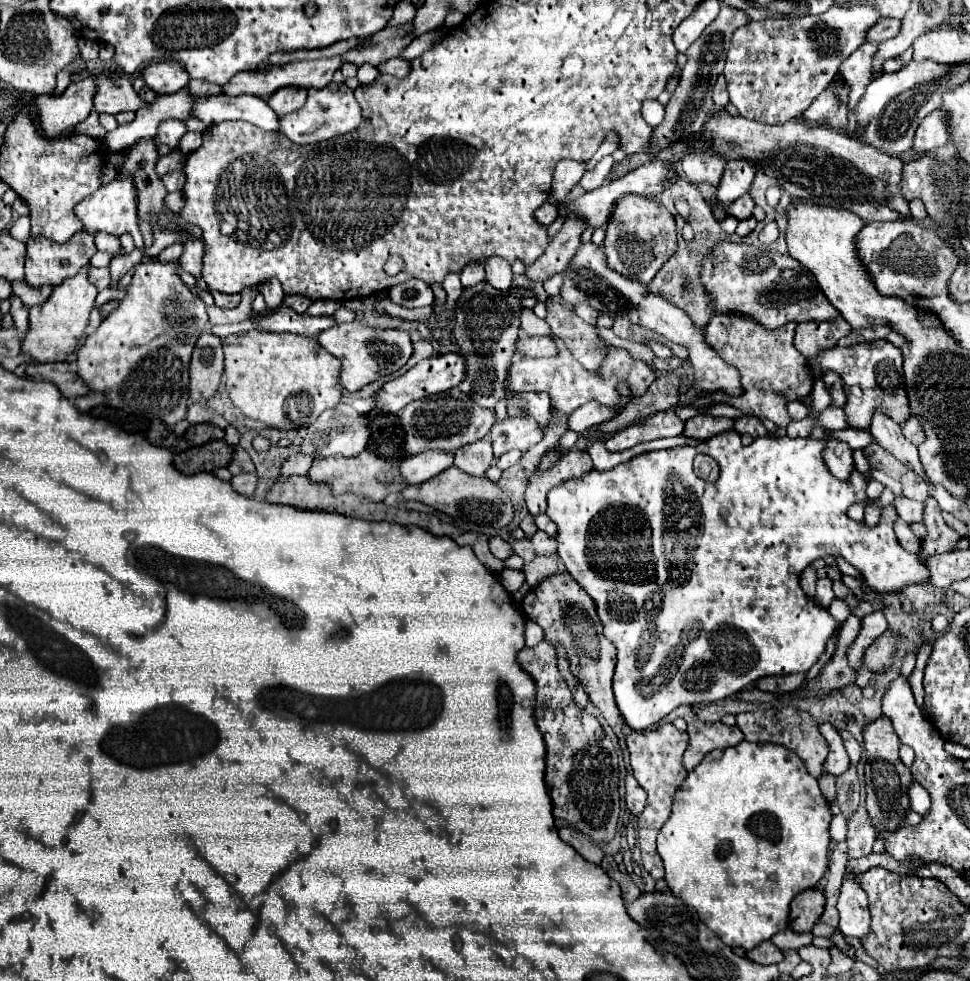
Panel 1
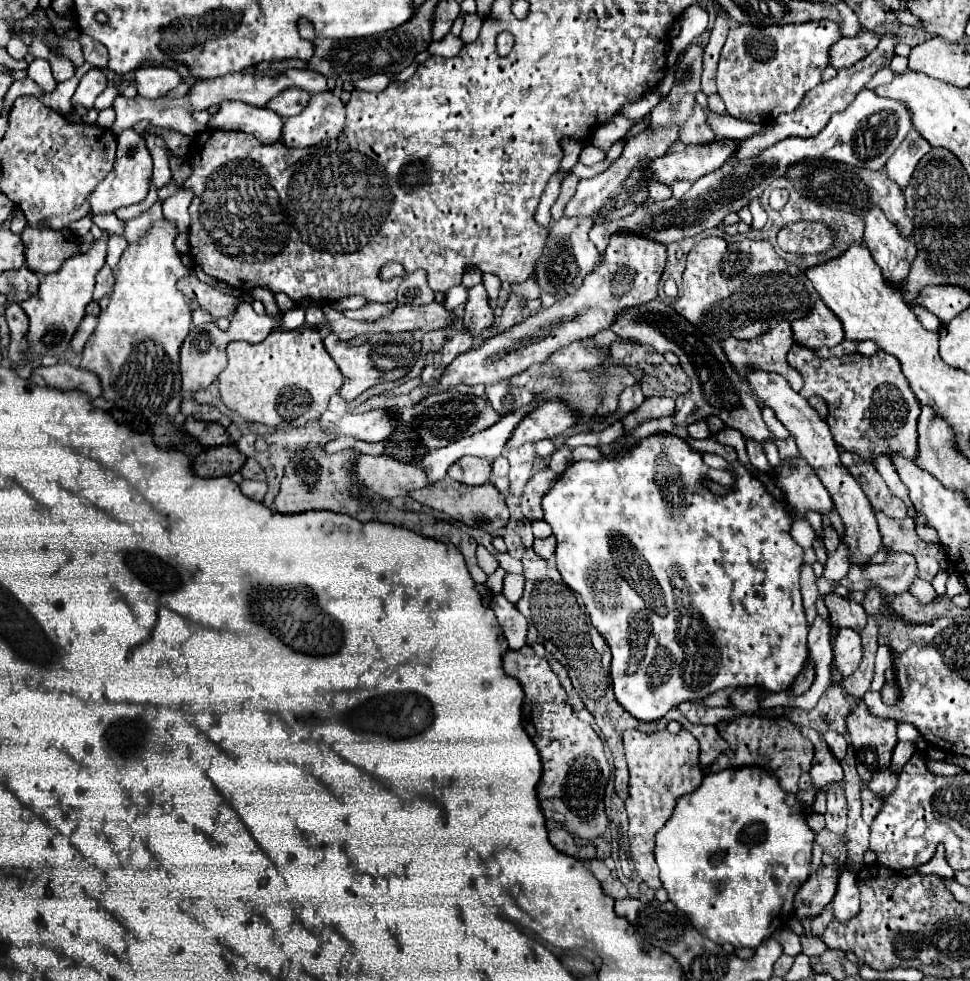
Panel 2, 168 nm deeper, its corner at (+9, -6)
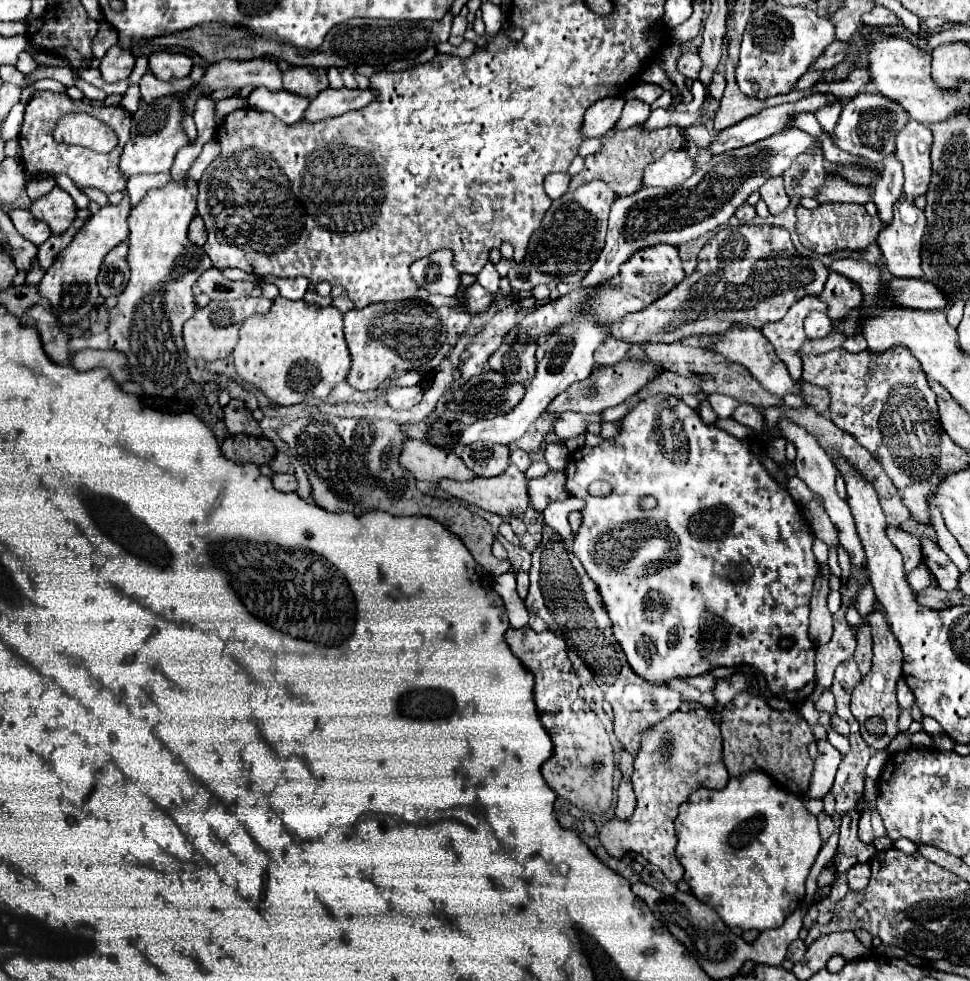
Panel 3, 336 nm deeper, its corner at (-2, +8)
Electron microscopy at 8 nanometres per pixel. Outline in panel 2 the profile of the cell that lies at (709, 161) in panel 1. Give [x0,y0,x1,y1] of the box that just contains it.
[681,104,715,146]

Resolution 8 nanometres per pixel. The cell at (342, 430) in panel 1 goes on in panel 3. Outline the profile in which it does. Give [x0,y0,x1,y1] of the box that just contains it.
[386,386,424,410]

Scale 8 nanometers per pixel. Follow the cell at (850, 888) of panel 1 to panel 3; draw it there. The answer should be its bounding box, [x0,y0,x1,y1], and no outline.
[848,864,870,892]

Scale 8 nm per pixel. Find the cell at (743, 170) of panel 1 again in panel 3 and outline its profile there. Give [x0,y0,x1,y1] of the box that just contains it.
[816,100,842,130]

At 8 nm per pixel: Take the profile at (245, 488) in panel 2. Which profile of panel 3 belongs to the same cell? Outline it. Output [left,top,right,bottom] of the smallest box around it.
[272,474,296,492]

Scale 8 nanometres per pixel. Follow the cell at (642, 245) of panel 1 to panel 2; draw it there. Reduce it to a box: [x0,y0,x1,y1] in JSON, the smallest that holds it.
[435,234,667,392]

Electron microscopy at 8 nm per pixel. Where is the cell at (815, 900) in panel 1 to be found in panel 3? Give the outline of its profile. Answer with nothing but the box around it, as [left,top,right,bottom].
[832,810,876,878]

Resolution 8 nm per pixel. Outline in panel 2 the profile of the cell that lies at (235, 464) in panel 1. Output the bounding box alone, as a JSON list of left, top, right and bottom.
[241,458,265,480]

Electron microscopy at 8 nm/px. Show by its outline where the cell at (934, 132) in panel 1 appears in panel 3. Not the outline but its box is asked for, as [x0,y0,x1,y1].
[896,120,932,200]

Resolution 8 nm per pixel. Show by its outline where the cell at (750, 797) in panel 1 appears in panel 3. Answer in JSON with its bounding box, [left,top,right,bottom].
[674,770,822,930]

